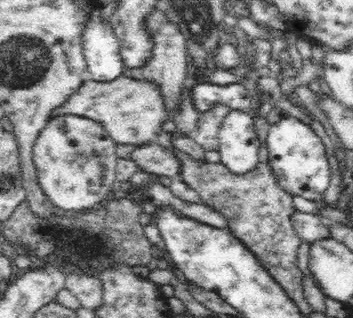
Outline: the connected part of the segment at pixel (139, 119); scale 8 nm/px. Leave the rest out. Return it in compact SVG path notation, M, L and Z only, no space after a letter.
M123 75L109 82L97 82L86 78L51 115L79 115L93 119L104 127L116 144L120 145L138 147L154 143L161 135L171 135L172 138L176 136L170 131L164 131L163 125L169 120L169 114L160 88L154 83L146 82L140 76L130 78Z

